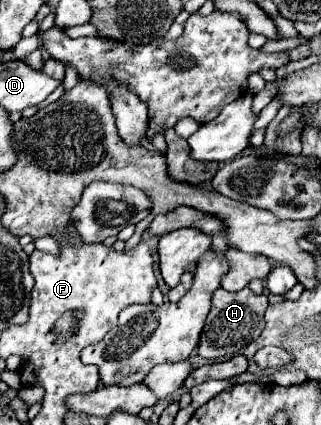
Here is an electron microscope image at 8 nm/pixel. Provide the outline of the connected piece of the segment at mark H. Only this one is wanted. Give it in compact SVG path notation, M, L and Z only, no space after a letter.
M248 287L242 291L236 291L236 293L230 293L226 289L216 289L212 295L212 309L206 317L206 325L200 335L198 355L206 357L206 359L240 355L246 349L246 345L252 343L264 329L266 307L268 307L268 297L256 295Z

